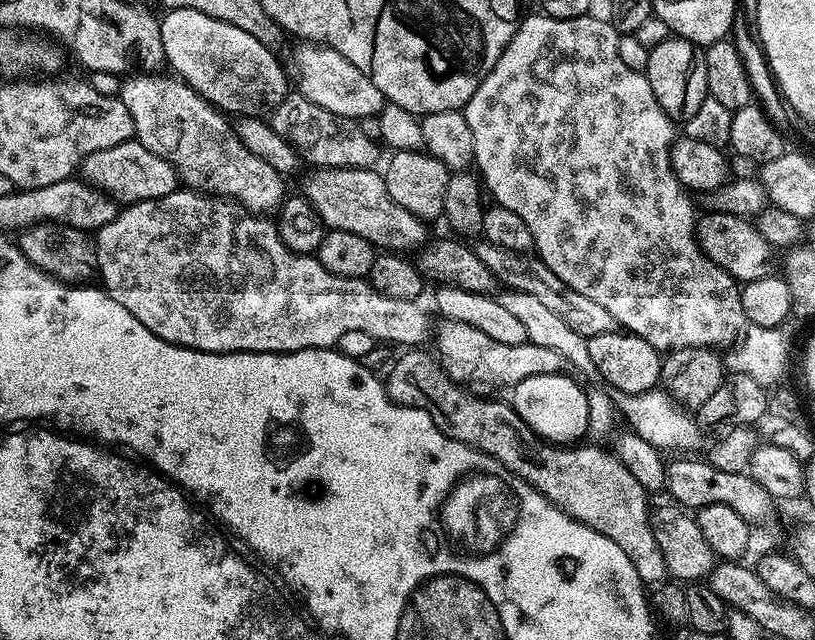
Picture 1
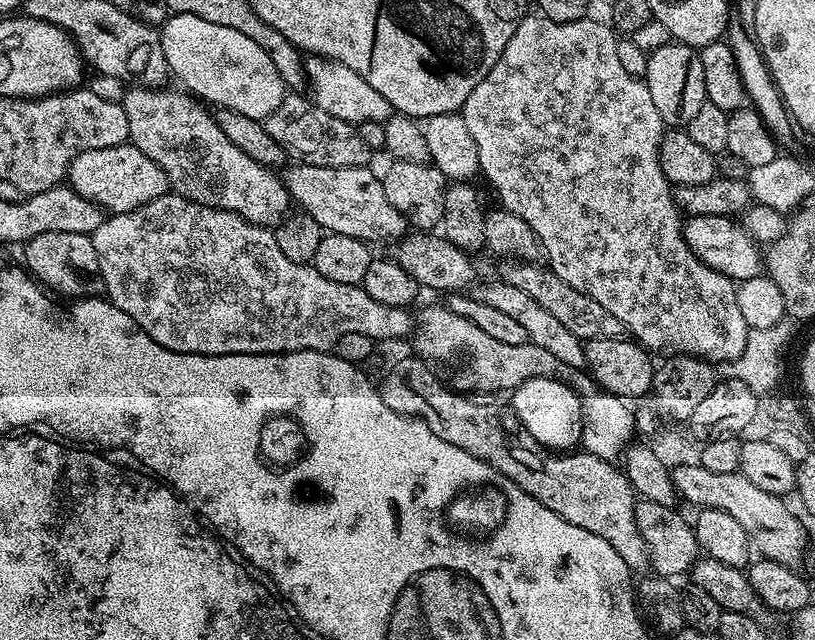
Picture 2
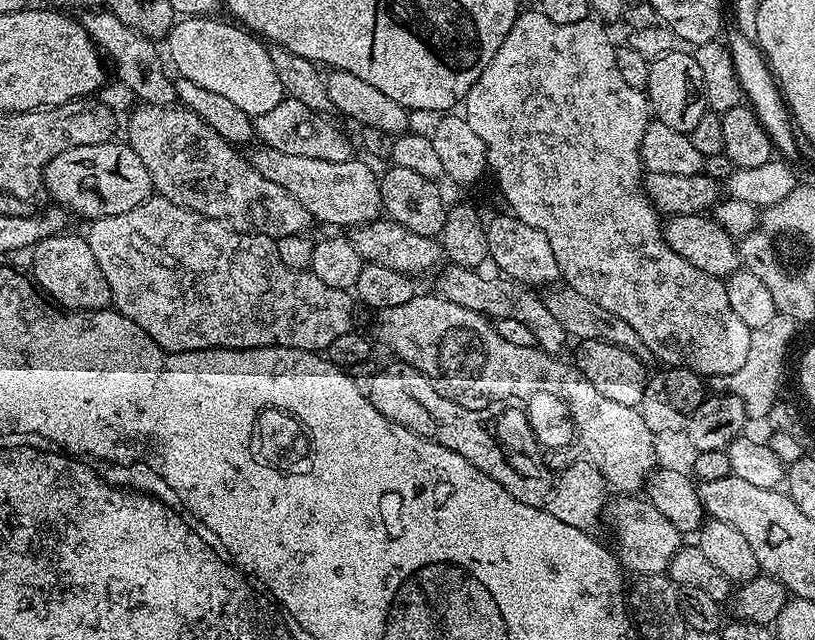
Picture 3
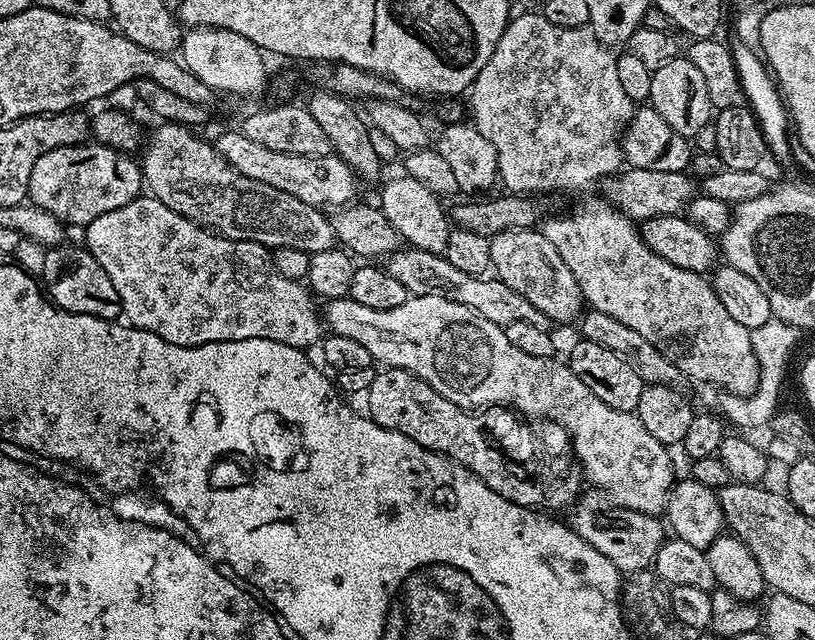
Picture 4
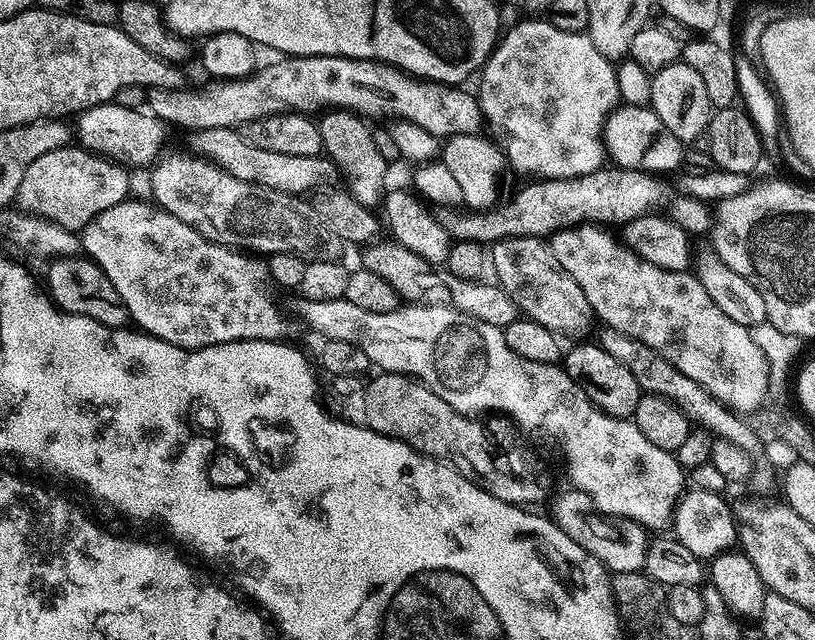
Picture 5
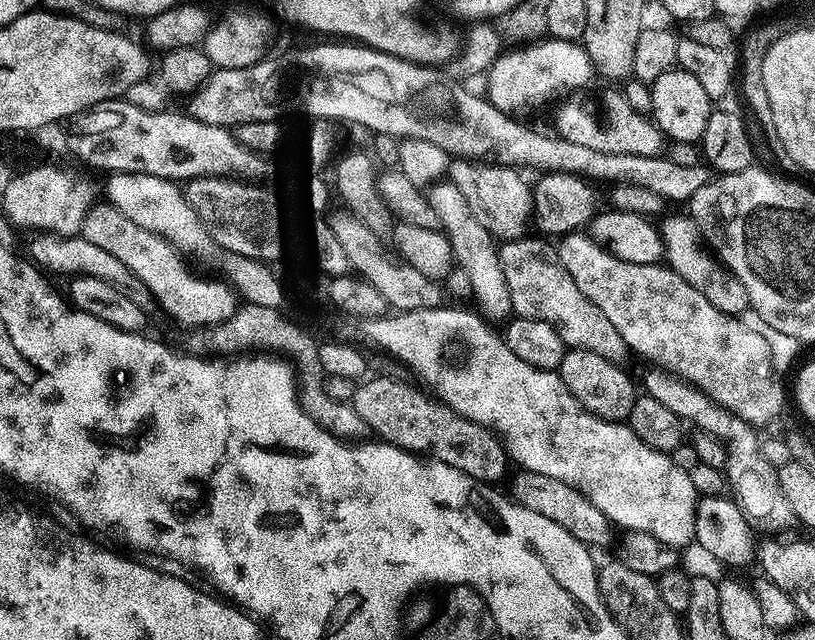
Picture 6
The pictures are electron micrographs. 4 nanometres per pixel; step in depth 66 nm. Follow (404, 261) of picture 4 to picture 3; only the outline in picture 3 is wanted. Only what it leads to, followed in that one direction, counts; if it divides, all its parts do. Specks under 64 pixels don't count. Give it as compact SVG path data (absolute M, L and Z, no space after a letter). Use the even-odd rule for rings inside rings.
M448 264L444 269L445 272L440 276L441 282L444 283L442 294L450 302L466 306L466 310L474 310L493 322L502 318L514 318L514 322L523 322L530 329L530 334L534 334L537 345L544 352L560 354L564 343L569 343L570 337L565 332L562 322L558 322L558 318L554 318L554 314L546 310L543 299L528 285L509 280L500 274L483 276L483 271L463 268L457 264Z

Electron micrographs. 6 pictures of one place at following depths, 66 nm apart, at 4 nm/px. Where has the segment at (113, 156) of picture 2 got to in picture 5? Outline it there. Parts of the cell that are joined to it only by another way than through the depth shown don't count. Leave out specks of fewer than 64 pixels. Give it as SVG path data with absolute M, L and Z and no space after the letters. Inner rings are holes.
M82 147L55 148L26 166L15 203L23 211L41 216L57 228L79 233L94 217L102 214L102 210L110 210L110 206L118 206L129 199L127 175L124 165L95 156Z

